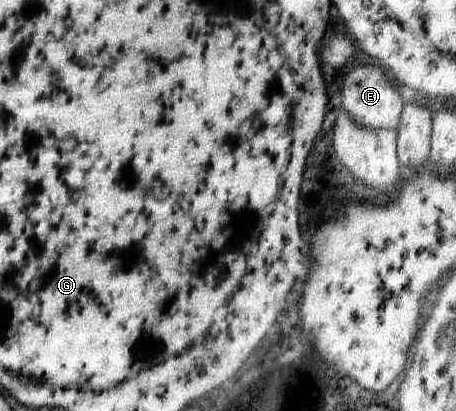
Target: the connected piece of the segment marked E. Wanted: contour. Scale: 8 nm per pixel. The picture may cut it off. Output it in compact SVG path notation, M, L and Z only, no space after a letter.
M357 65L353 67L341 87L341 99L343 99L343 107L347 109L347 113L353 118L355 123L365 127L398 128L398 121L404 104L401 103L401 95L397 93L397 89L391 85L391 81L387 79L387 75L375 67L375 65Z

